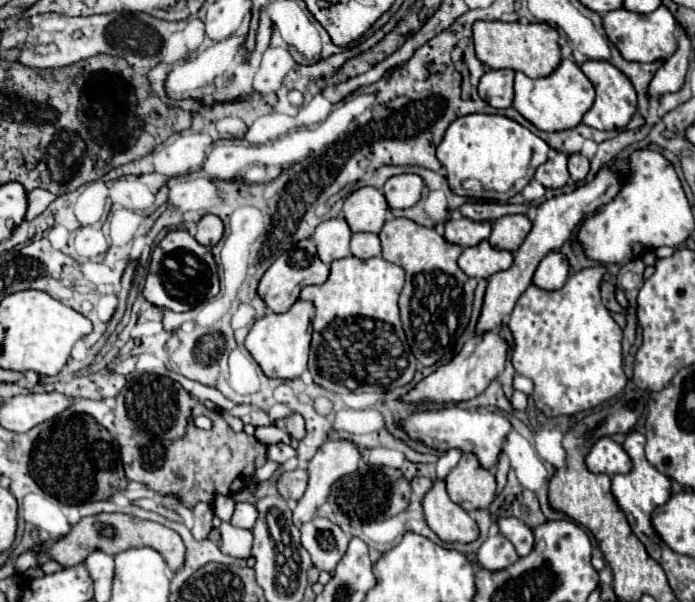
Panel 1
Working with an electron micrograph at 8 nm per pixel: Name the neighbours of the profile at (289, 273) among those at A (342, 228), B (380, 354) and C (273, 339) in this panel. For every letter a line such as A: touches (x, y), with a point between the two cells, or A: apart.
A: touches (317, 253)
B: touches (315, 283)
C: touches (285, 311)

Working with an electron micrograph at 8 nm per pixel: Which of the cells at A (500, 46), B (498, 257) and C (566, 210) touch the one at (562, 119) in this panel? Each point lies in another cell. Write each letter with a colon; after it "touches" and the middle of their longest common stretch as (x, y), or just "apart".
A: touches (540, 76)
B: apart
C: apart

